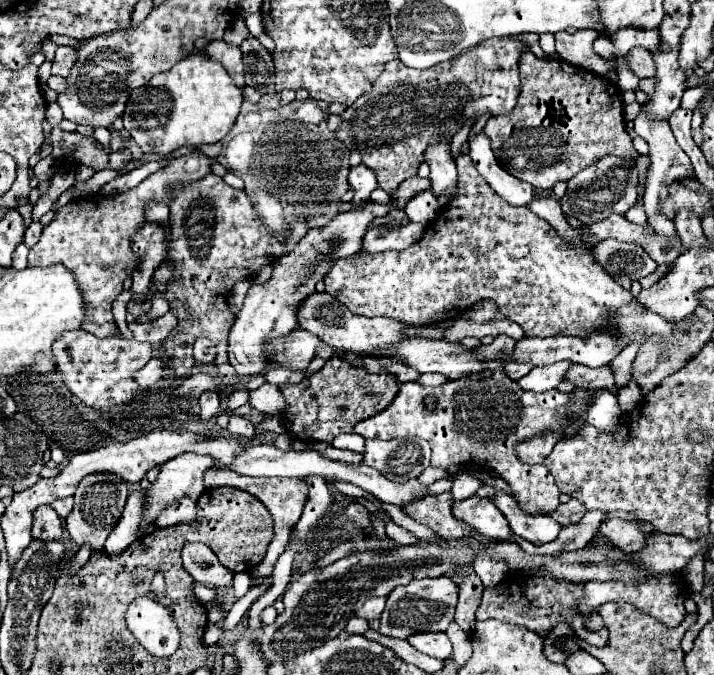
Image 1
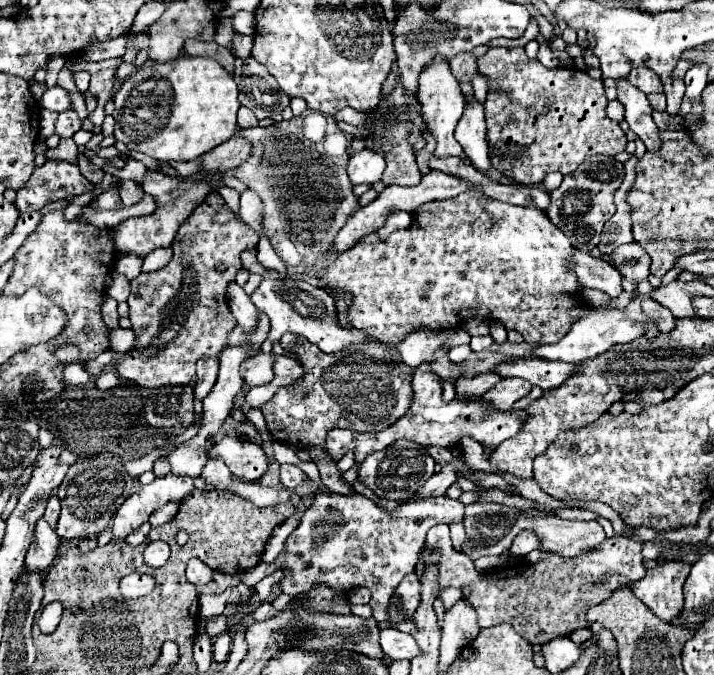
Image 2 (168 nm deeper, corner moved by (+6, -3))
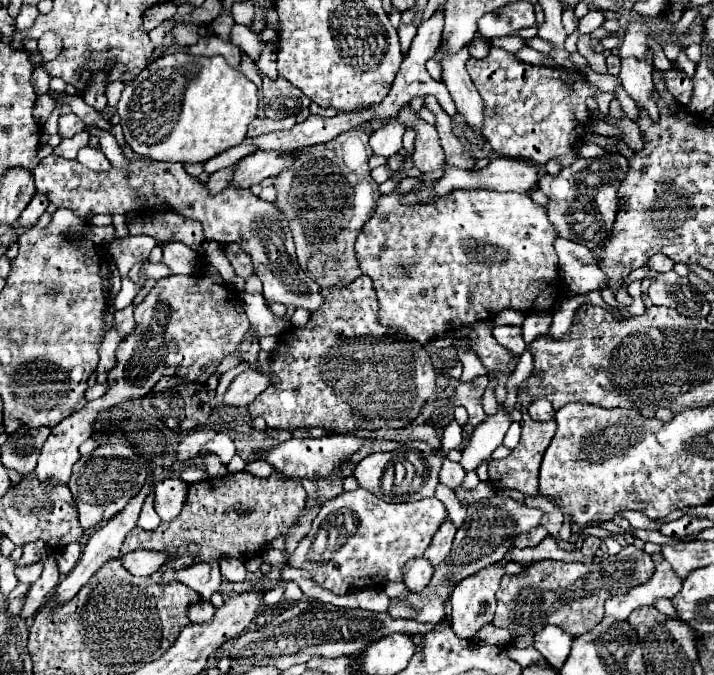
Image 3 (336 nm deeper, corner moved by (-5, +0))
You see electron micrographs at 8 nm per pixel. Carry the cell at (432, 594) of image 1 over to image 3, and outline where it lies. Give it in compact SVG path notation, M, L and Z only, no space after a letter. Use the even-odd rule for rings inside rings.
M416 557L416 559L408 559L408 563L402 567L404 573L404 585L410 591L422 591L430 577L432 577L432 565L428 563L428 559L424 557Z

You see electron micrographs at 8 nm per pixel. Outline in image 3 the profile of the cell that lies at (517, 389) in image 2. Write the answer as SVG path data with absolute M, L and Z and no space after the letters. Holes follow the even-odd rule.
M500 405L500 411L494 417L488 417L480 427L476 427L470 445L466 447L466 451L462 451L460 465L466 471L476 469L502 443L508 427L510 427L510 419L506 417L506 411Z

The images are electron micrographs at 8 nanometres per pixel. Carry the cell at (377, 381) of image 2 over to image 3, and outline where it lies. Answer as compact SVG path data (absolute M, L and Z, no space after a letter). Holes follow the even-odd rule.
M362 275L344 289L320 289L324 305L310 313L304 327L290 327L286 333L278 335L278 347L270 355L270 373L278 375L278 385L268 385L268 389L248 407L250 417L264 417L270 429L294 431L298 427L322 427L326 431L334 429L346 433L350 429L380 429L392 427L400 429L414 421L422 405L436 391L436 371L432 367L428 351L408 339L408 335L376 335L370 329L390 329L378 321L378 303L372 279Z

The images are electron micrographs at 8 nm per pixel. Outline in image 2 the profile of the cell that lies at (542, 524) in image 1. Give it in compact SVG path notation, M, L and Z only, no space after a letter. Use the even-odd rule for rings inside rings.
M521 530L521 532L515 536L509 552L511 552L513 556L527 556L531 550L539 548L539 544L541 544L541 538L539 538L533 530Z

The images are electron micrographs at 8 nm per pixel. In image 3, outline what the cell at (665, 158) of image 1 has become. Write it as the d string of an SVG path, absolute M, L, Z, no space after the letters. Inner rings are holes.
M648 49L644 59L636 59L636 57L628 57L622 59L622 69L620 69L620 81L622 87L626 89L626 93L642 105L642 109L646 109L650 113L652 119L656 119L658 115L658 105L650 99L652 91L654 91L654 83L652 83L652 57L654 51Z

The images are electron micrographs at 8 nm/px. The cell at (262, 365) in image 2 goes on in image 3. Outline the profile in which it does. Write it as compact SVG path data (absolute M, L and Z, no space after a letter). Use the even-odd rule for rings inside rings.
M256 369L242 371L230 383L222 407L248 407L268 387L268 383L268 377Z

